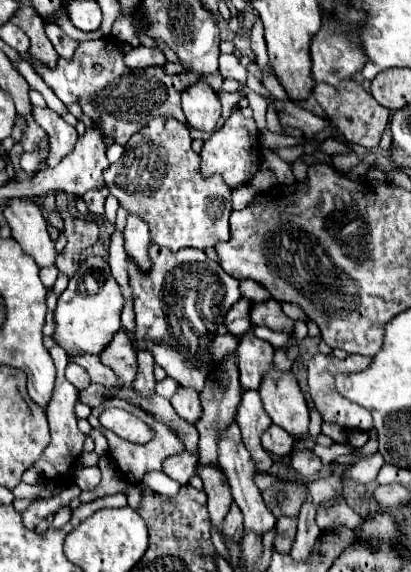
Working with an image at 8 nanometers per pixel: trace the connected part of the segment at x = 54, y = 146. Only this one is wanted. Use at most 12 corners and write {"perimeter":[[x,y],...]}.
{"perimeter":[[34,106],[32,116],[50,136],[46,166],[54,168],[78,140],[76,128],[50,108]]}

